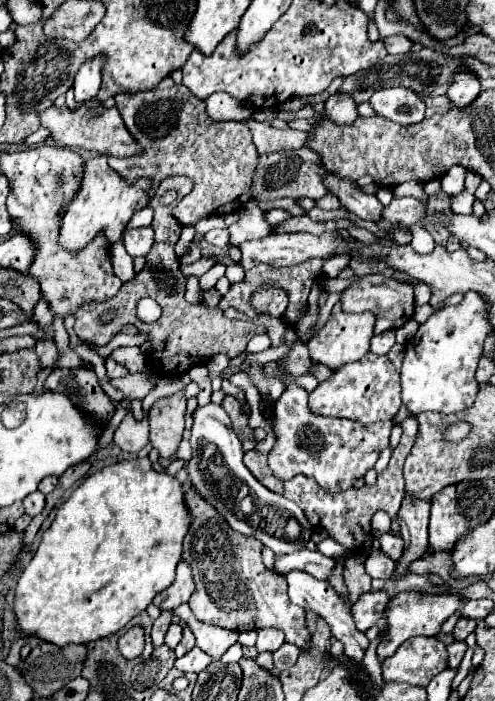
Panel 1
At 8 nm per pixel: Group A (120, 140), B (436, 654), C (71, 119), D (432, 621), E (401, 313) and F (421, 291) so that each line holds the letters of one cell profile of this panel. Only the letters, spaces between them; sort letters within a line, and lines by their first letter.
A C
B
D
E
F

